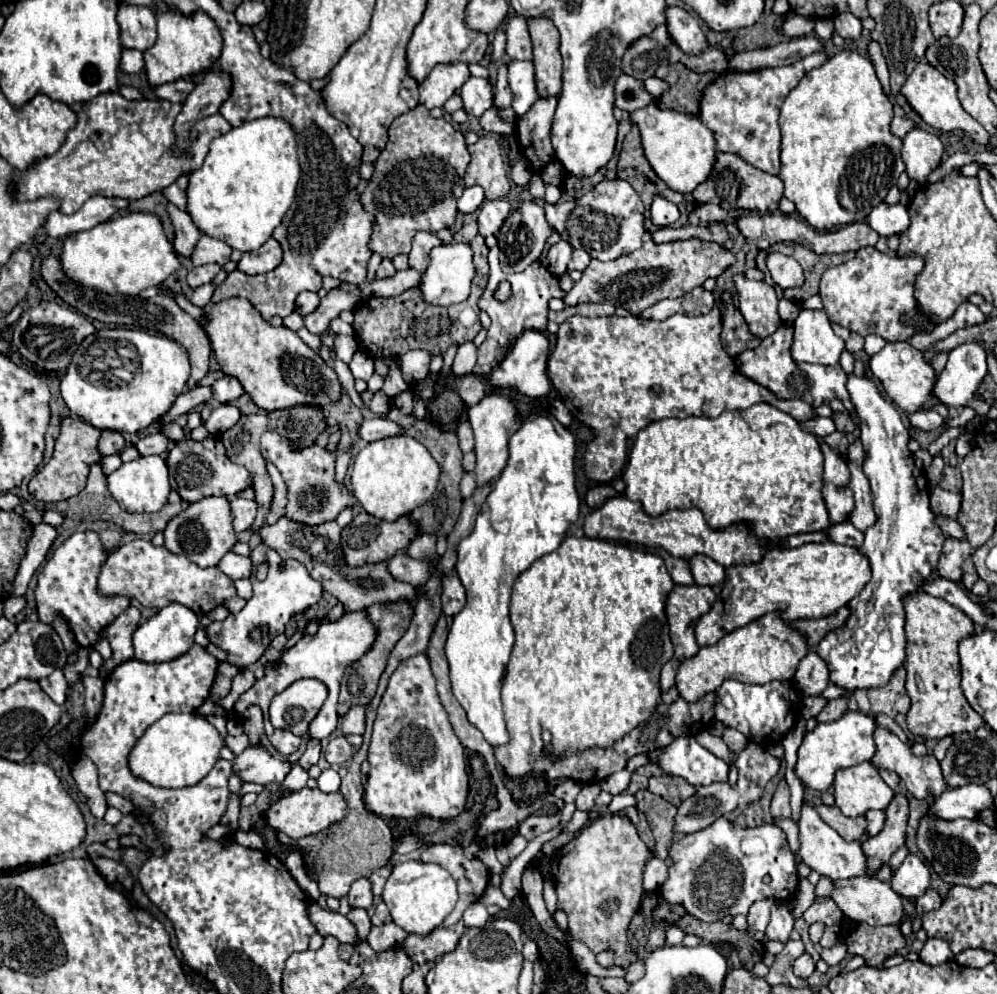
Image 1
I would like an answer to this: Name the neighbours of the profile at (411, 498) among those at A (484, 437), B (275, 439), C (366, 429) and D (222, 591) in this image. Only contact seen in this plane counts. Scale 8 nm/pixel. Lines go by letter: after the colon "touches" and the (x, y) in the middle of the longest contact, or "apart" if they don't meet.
A: apart
B: touches (356, 498)
C: touches (385, 438)
D: apart

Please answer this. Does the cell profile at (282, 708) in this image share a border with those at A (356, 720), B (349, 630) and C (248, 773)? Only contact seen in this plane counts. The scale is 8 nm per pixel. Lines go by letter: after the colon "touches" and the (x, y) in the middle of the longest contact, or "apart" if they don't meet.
A: apart
B: touches (318, 709)
C: touches (287, 760)

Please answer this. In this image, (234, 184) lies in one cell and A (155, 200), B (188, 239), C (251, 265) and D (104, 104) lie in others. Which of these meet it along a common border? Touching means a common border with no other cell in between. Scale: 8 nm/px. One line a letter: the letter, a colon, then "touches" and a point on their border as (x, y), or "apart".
A: apart
B: touches (193, 222)
C: touches (258, 247)
D: touches (209, 148)

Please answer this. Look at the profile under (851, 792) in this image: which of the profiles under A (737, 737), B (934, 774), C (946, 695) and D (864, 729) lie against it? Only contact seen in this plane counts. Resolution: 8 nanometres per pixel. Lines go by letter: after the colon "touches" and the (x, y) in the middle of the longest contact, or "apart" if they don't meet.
A: apart
B: touches (873, 765)
C: apart
D: touches (846, 768)

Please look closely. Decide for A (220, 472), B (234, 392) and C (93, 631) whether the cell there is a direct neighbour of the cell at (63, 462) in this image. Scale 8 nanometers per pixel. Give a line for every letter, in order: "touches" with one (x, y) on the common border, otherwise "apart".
A: apart
B: apart
C: apart

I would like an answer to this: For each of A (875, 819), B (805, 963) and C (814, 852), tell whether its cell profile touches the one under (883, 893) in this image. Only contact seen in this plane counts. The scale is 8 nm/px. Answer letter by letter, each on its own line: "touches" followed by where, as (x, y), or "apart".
A: apart
B: apart
C: touches (849, 878)

